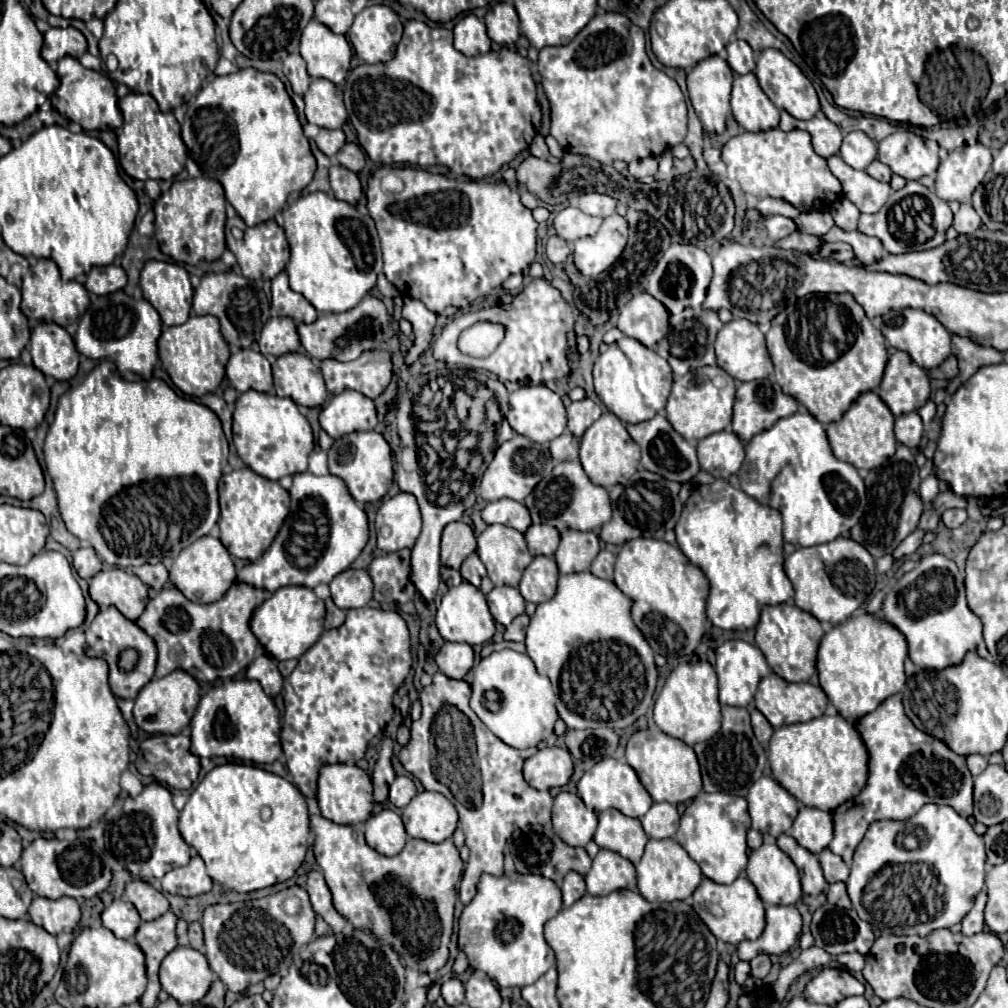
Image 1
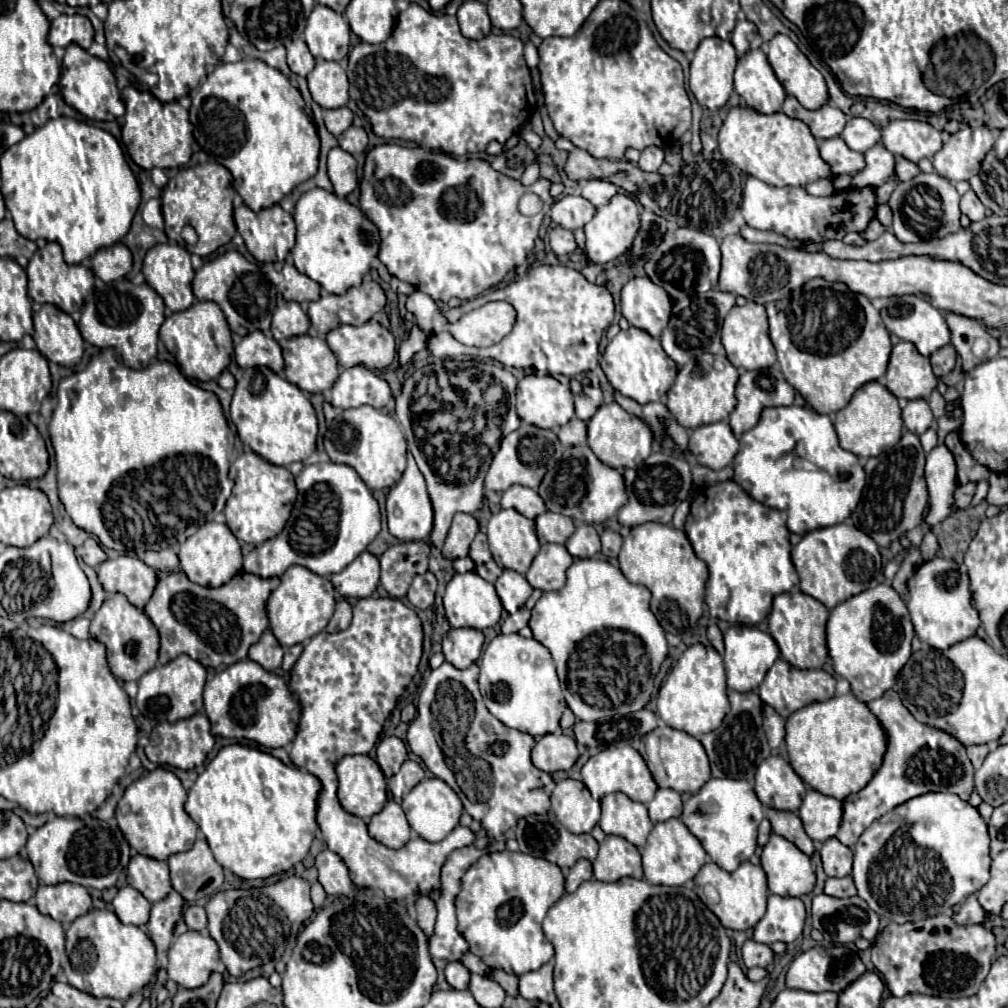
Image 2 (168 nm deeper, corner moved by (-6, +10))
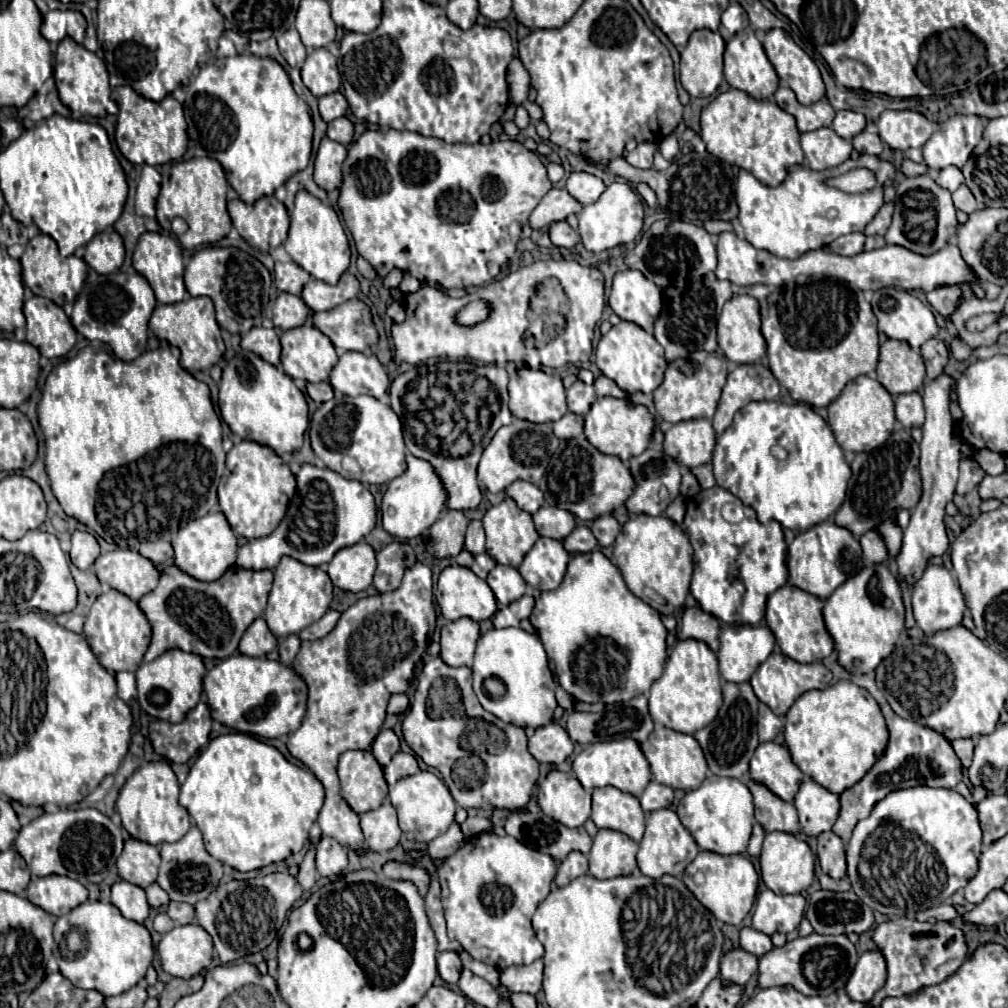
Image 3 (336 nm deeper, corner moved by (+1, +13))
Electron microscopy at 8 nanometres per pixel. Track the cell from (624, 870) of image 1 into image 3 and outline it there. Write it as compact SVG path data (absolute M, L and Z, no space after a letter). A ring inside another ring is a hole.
M599 829L589 853L589 871L597 879L637 873L637 843L625 833Z

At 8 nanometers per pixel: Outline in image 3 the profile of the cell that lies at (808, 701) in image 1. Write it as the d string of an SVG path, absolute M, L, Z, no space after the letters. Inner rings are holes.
M773 651L771 657L767 657L767 661L763 661L763 665L759 665L755 675L751 677L751 685L753 685L753 691L759 697L759 701L769 705L769 709L779 717L783 717L789 711L789 707L795 703L795 699L799 695L803 695L805 691L811 691L811 689L825 689L829 685L829 681L831 681L831 671L821 661L803 665L803 663L789 659L781 651Z

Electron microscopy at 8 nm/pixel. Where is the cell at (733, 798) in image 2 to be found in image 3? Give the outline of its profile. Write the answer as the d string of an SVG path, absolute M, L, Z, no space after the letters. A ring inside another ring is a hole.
M709 775L699 789L689 791L681 799L677 815L701 849L723 855L745 853L753 825L753 797L747 785L739 779Z

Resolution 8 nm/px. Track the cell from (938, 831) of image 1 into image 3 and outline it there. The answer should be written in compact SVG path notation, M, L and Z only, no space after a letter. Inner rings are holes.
M919 785L919 787L909 787L909 789L897 789L891 791L889 795L885 795L871 811L869 817L861 819L851 835L851 841L847 843L847 877L851 881L853 891L857 893L857 897L869 905L871 909L885 913L889 917L903 917L903 915L911 915L935 905L945 903L957 889L965 887L967 881L977 873L977 863L979 863L979 855L981 855L981 829L979 829L979 821L977 821L977 809L973 803L969 803L965 797L961 797L957 791L953 789L933 789L927 785Z

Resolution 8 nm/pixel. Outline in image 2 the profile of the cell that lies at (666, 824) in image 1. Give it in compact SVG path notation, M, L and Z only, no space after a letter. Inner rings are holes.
M658 790L654 800L648 804L650 820L656 822L666 822L670 818L678 818L682 814L682 800L680 794L674 790Z

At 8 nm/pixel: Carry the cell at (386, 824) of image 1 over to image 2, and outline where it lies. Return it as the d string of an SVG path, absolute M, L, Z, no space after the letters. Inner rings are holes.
M388 800L386 806L370 818L368 832L374 840L388 848L402 848L410 840L410 824L398 802Z

